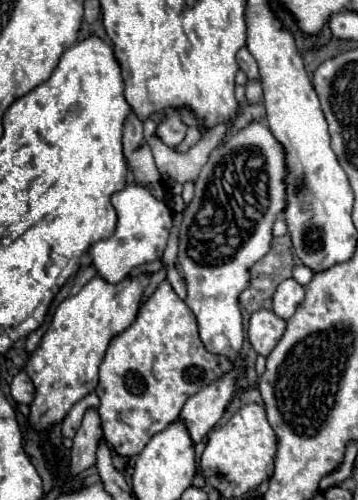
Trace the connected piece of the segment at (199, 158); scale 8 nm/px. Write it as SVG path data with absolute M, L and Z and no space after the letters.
M219 123L211 127L201 141L197 141L193 147L189 147L185 153L169 151L163 143L157 143L157 139L149 139L149 147L155 157L155 165L163 177L163 181L193 181L197 179L201 167L205 165L205 159L209 157L209 151L217 147L229 133L231 123Z

